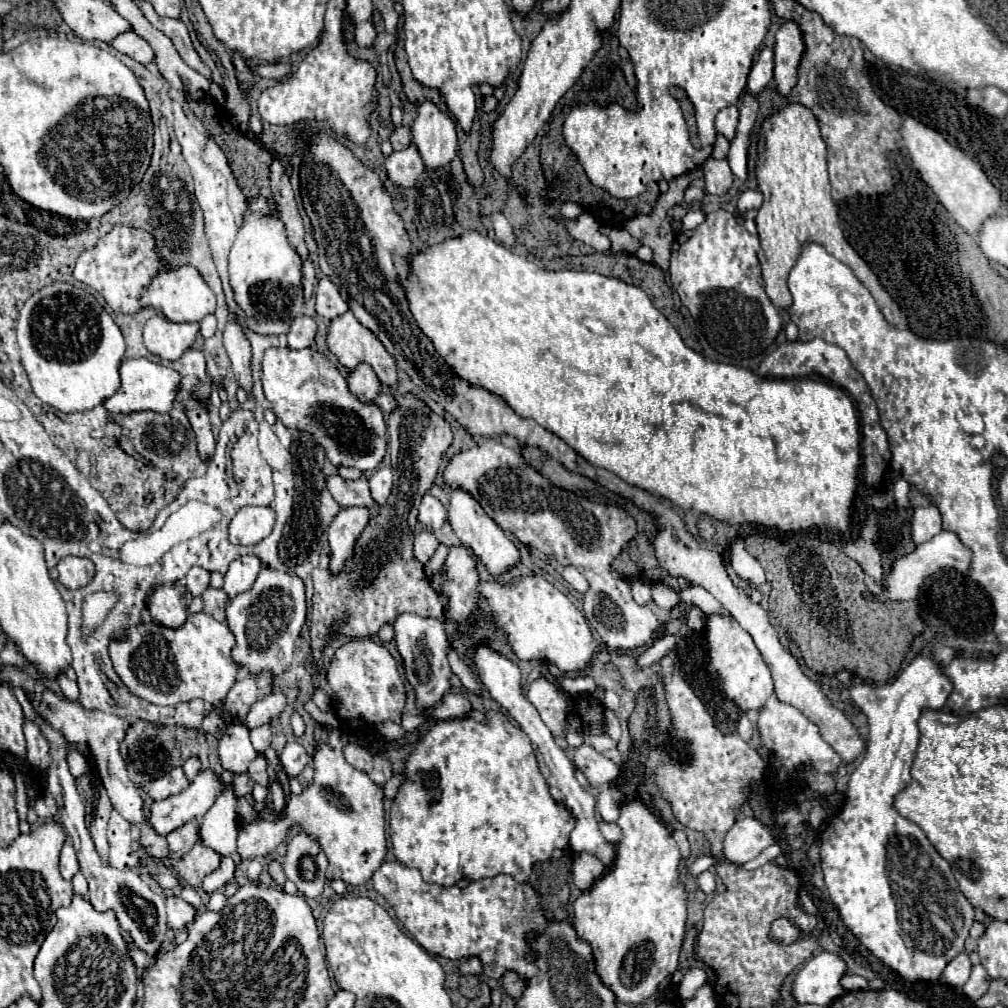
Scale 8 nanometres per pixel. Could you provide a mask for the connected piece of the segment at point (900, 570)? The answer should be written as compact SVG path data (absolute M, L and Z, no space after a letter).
M940 531L938 535L934 535L930 541L922 543L916 547L916 551L904 555L902 559L898 559L890 573L884 577L884 589L882 593L876 597L880 601L914 601L918 597L918 587L922 585L922 581L940 571L940 569L956 569L958 573L968 575L972 565L972 551L970 547L966 547L960 537L952 531Z

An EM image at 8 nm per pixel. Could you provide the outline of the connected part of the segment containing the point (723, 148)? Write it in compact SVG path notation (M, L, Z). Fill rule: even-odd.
M722 135L716 137L716 143L714 143L714 151L712 151L712 157L714 159L722 159L728 155L728 149L730 149L730 141Z

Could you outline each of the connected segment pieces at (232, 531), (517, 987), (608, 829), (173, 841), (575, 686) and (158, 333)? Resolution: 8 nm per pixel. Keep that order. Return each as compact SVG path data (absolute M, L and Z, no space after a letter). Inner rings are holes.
M242 507L230 521L228 539L234 545L256 545L274 527L276 513L270 507Z
M510 971L510 973L506 973L506 975L502 977L502 989L504 989L504 993L506 993L508 997L512 997L512 999L520 999L524 987L526 987L526 981L520 979L514 971Z
M600 821L598 823L598 829L600 833L610 841L610 843L618 843L622 839L622 831L618 829L616 823L606 823L606 821Z
M188 821L180 829L174 829L172 833L166 835L166 839L168 839L170 851L174 853L174 857L182 857L182 853L188 853L192 849L192 845L198 841L196 821Z
M572 675L564 677L562 689L570 695L592 695L596 689L596 683L592 677L582 677L582 675Z
M158 313L144 325L144 343L164 361L174 361L192 347L198 327L200 323L174 323Z

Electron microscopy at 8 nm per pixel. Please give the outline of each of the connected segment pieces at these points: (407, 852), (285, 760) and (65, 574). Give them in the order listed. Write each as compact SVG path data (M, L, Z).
M486 711L484 717L486 717L486 723L478 723L470 717L438 721L430 731L424 733L424 737L414 747L414 751L404 761L404 783L402 783L394 803L390 807L390 841L392 841L392 849L394 849L396 859L408 867L418 869L426 883L456 885L460 879L464 879L464 875L468 881L480 881L486 877L496 877L500 873L510 875L518 883L524 883L532 875L532 867L536 863L548 861L550 853L554 849L568 849L568 837L570 837L570 831L574 829L574 817L562 803L556 803L552 799L548 785L546 785L546 781L538 769L536 753L532 749L528 735L500 711Z
M288 743L284 747L284 751L278 755L278 761L280 761L280 765L288 777L298 777L302 773L302 769L310 763L310 757L302 745Z
M64 557L58 563L58 579L68 589L86 587L94 579L94 563L84 557Z

